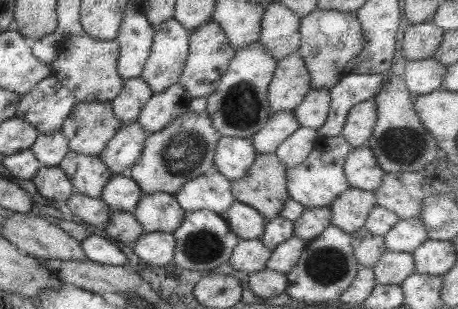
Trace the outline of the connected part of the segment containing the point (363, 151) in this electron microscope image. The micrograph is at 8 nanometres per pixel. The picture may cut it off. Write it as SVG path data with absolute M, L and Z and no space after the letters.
M363 145L346 155L343 173L351 188L373 192L381 185L384 171L377 165L373 152Z

